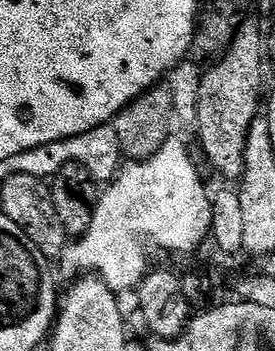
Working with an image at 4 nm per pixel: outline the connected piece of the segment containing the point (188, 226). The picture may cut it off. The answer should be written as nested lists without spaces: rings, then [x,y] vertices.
[[[171,135],[160,151],[149,159],[127,162],[124,166],[126,167],[117,175],[112,185],[99,194],[88,231],[66,247],[58,262],[61,278],[64,276],[68,281],[72,281],[81,273],[98,273],[102,281],[114,292],[131,292],[148,272],[147,266],[145,267],[145,239],[158,243],[160,248],[168,251],[190,253],[211,236],[213,202],[210,193],[207,193],[185,143],[177,135]]]

